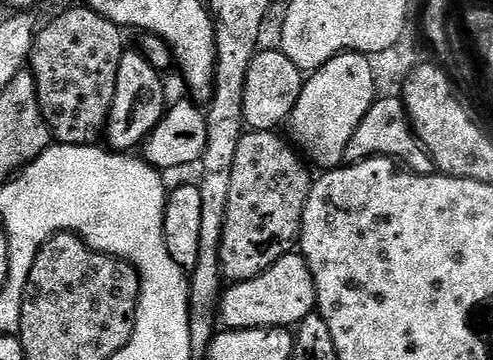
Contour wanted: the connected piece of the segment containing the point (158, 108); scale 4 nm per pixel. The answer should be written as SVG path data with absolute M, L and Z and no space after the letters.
M137 50L123 51L120 70L116 74L116 98L112 98L112 110L106 119L104 140L113 151L129 153L141 145L162 117L166 115L168 99L162 85L163 73L154 69Z

